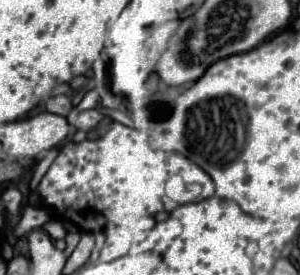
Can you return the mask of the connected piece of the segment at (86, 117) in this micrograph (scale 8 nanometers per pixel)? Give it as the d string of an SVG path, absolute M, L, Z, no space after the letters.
M85 110L81 112L81 116L77 118L77 128L81 130L91 130L93 126L97 126L101 122L103 114L99 110Z

